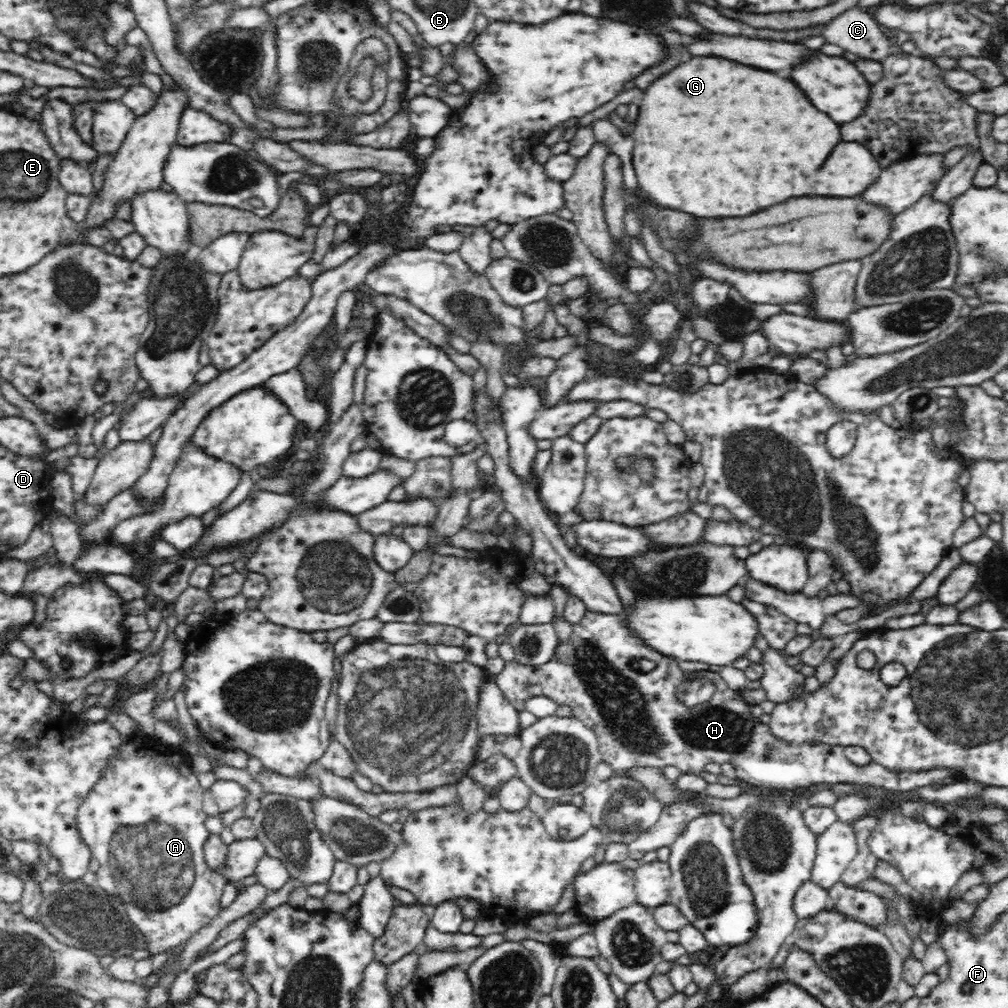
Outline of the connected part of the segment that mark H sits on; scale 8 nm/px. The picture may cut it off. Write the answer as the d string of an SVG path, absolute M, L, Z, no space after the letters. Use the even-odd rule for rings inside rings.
M588 611L579 624L573 626L571 638L560 643L554 656L544 664L527 665L518 661L508 661L503 670L494 678L506 699L519 711L525 710L526 702L534 696L546 696L559 706L570 707L573 717L580 719L590 727L598 739L598 748L602 761L607 762L614 774L620 775L633 768L674 766L681 773L699 774L706 764L730 762L735 768L736 778L742 778L754 786L768 786L790 790L811 784L854 784L855 786L874 786L888 791L912 791L935 784L954 783L964 770L953 768L931 768L918 771L894 771L874 761L865 765L855 765L845 755L847 748L824 743L802 744L795 746L785 740L776 739L768 724L762 723L751 711L750 705L743 700L741 691L732 690L720 677L720 673L708 668L691 667L688 671L680 668L679 660L664 656L658 651L640 644L632 632L624 627L618 614L601 614ZM708 679L715 691L706 704L690 708L677 696L677 689L685 680Z

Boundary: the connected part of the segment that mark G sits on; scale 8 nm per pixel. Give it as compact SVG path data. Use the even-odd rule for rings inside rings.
M692 58L652 82L644 92L632 138L636 142L632 160L639 187L644 195L648 194L646 198L658 207L688 212L700 218L748 216L796 196L792 194L792 180L802 178L796 174L800 156L820 156L822 172L814 176L812 192L820 196L858 196L880 176L882 170L876 157L862 144L840 142L838 124L828 114L812 106L794 82L724 58Z

